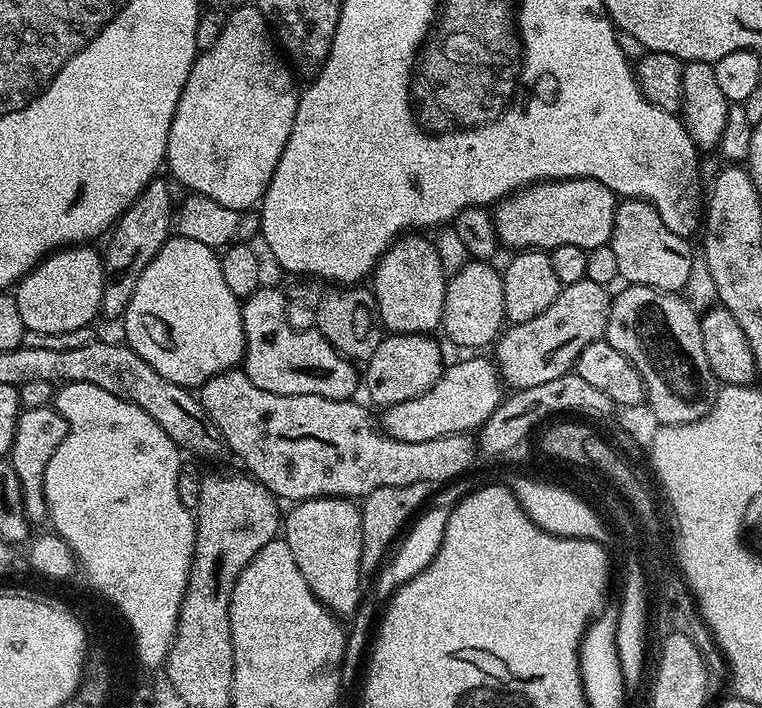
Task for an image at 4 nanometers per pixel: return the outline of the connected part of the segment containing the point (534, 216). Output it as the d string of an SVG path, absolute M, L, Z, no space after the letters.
M597 180L537 182L505 196L495 205L496 237L505 249L511 250L551 250L558 246L597 248L611 241L617 203L616 193Z

